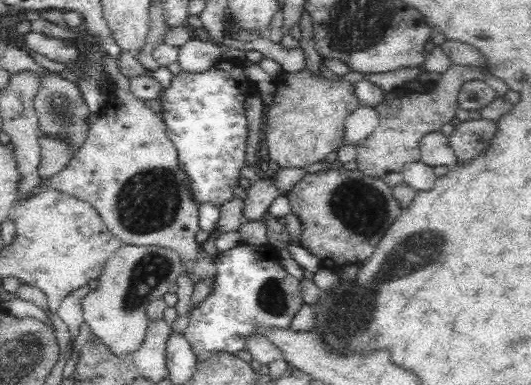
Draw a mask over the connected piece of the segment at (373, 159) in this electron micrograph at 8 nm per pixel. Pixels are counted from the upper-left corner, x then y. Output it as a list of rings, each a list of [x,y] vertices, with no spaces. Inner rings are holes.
[[[453,65],[442,74],[438,83],[432,85],[432,91],[426,87],[426,93],[412,93],[405,84],[385,92],[382,101],[373,107],[379,124],[355,145],[357,169],[367,176],[382,178],[387,173],[401,173],[408,162],[420,162],[419,142],[422,137],[438,132],[446,123],[455,123],[460,87],[466,81],[483,80],[485,75],[480,68]]]

